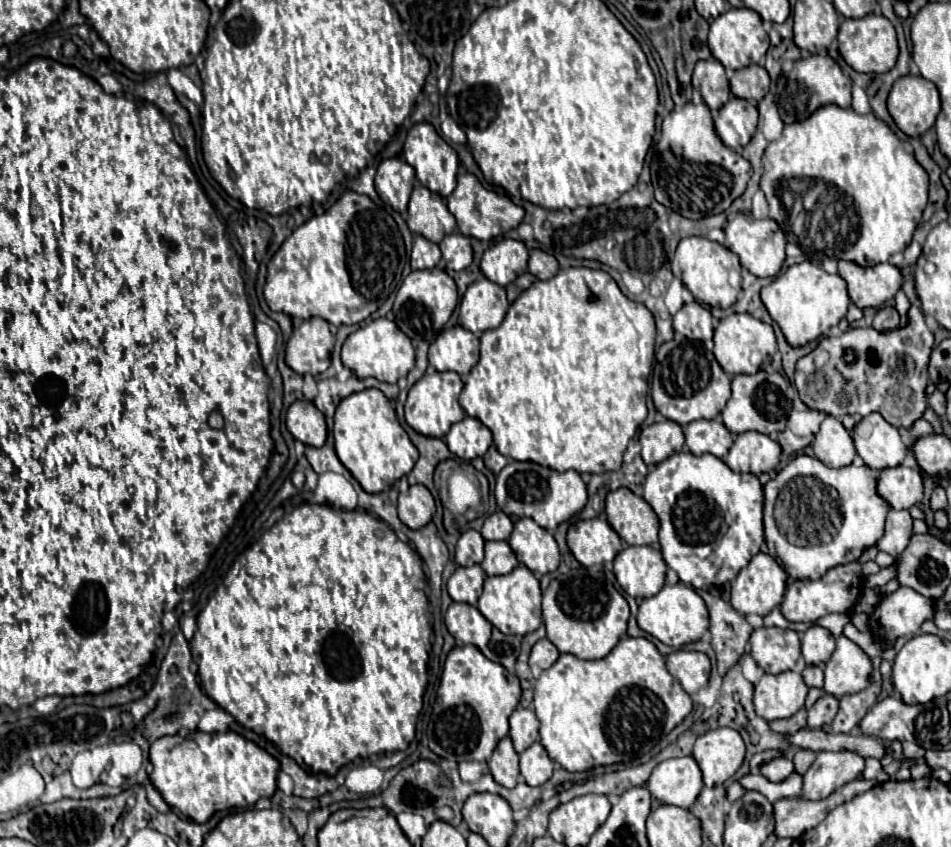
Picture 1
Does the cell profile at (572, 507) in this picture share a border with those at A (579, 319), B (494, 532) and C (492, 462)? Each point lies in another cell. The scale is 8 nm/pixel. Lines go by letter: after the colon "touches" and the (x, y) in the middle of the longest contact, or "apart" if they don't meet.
A: touches (545, 466)
B: touches (504, 513)
C: touches (502, 468)

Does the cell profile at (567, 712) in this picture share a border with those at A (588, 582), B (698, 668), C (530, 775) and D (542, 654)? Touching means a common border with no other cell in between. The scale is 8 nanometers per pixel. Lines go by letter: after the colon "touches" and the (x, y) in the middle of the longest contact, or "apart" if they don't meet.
A: touches (593, 659)
B: touches (676, 678)
C: touches (547, 753)
D: touches (551, 665)

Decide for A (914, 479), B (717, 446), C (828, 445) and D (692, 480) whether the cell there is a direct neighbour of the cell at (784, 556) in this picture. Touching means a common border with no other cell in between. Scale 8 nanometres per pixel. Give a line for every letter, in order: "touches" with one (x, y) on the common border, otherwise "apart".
A: touches (880, 495)
B: apart
C: touches (822, 462)
D: touches (763, 514)

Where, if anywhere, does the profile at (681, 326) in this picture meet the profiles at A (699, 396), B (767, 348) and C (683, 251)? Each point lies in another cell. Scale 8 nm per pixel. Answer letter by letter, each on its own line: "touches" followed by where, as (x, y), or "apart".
A: touches (692, 339)
B: touches (713, 330)
C: touches (700, 303)

